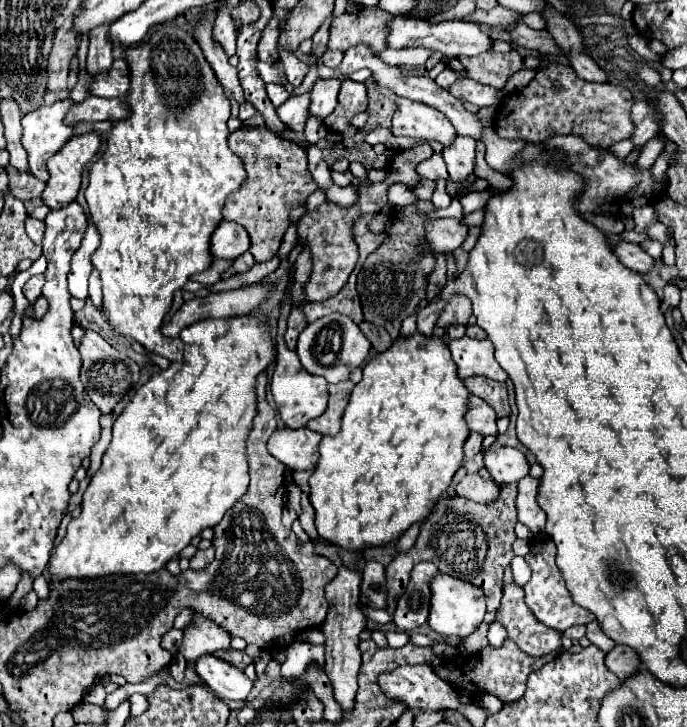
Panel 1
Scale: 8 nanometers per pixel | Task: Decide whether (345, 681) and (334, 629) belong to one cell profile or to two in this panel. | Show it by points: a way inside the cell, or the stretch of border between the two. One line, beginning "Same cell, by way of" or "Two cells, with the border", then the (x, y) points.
Same cell, by way of (340, 677)

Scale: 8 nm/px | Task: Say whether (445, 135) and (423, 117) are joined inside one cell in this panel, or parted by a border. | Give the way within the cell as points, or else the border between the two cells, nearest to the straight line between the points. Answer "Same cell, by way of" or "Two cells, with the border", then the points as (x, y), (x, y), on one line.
Same cell, by way of (435, 124)

